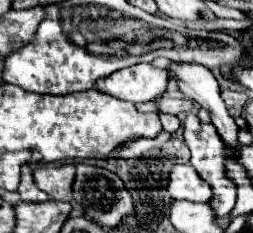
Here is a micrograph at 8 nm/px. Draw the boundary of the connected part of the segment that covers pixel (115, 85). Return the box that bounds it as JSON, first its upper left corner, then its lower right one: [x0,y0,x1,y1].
[97,64,169,104]

